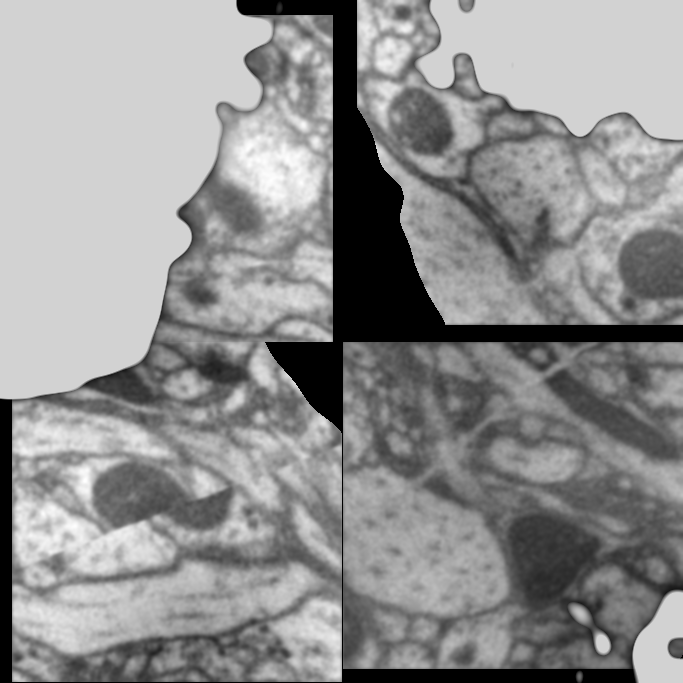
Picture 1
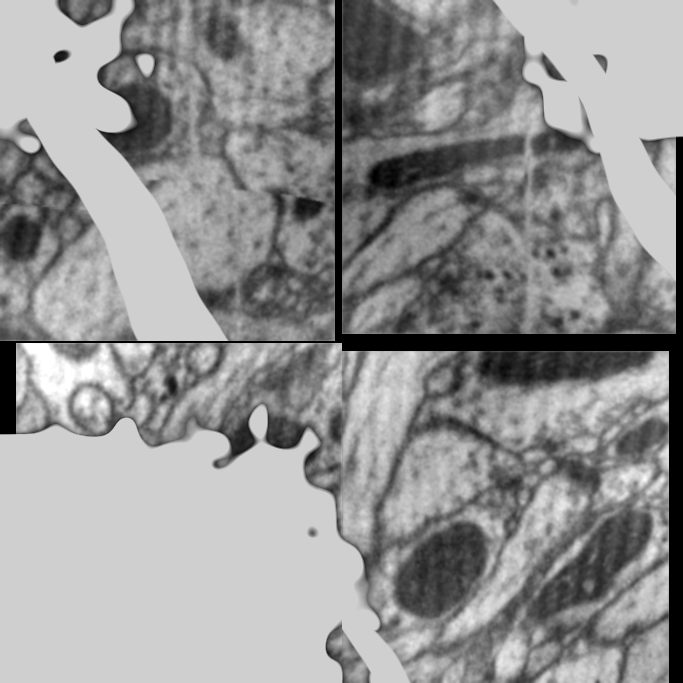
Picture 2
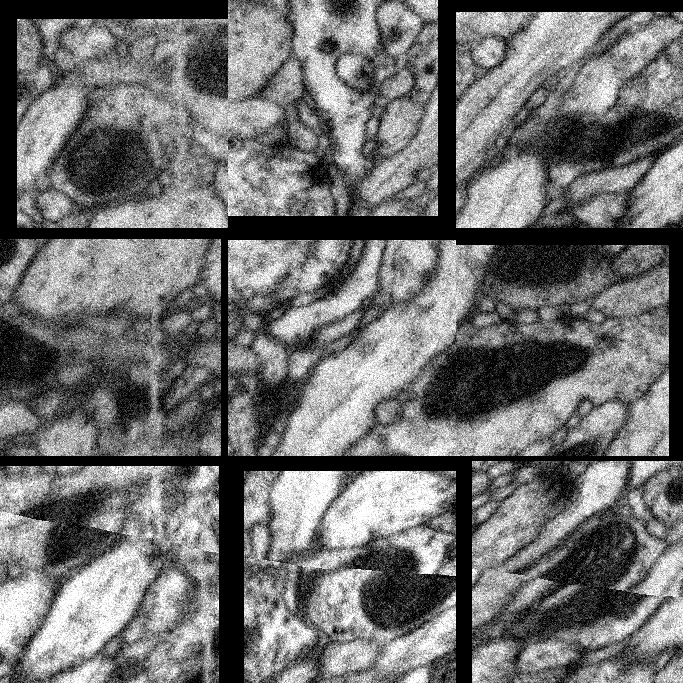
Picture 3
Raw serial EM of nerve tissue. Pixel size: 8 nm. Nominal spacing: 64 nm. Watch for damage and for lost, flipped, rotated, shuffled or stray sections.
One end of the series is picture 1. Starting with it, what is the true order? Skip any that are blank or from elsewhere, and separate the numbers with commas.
1, 2, 3

